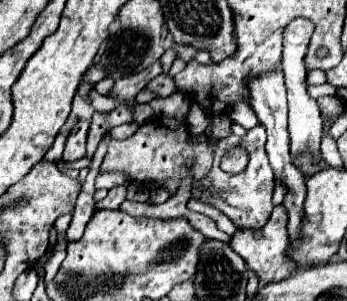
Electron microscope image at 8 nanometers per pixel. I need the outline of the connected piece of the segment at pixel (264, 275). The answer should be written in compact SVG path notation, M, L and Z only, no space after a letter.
M283 204L275 206L269 222L261 228L261 230L237 230L237 234L231 238L229 244L247 264L249 270L253 270L261 282L269 284L269 282L279 282L281 278L287 278L289 274L293 274L297 270L297 266L293 262L289 262L289 258L285 258L285 250L289 246L289 234L287 234L287 210Z

